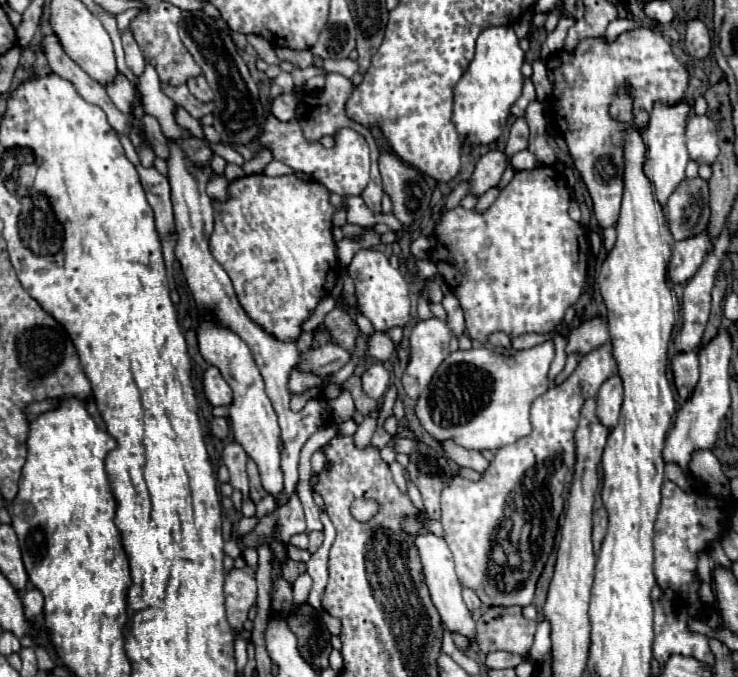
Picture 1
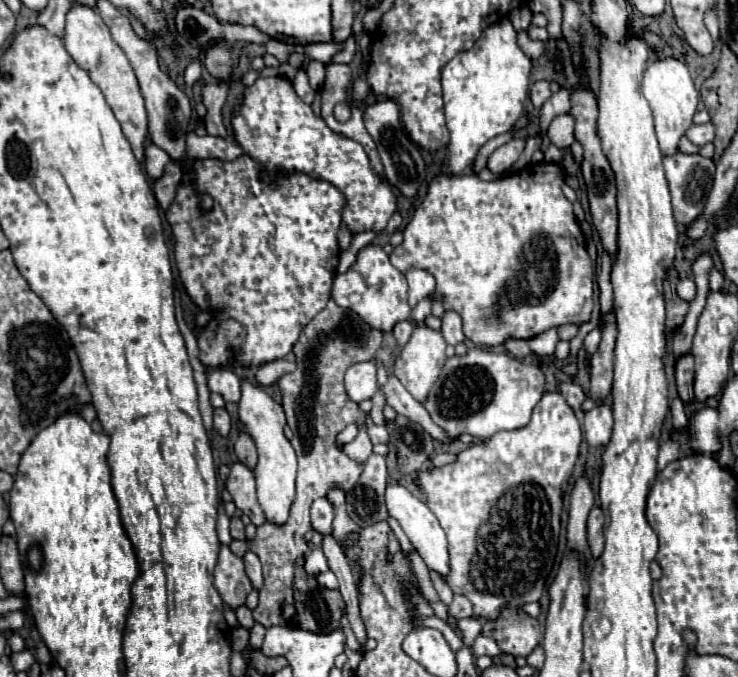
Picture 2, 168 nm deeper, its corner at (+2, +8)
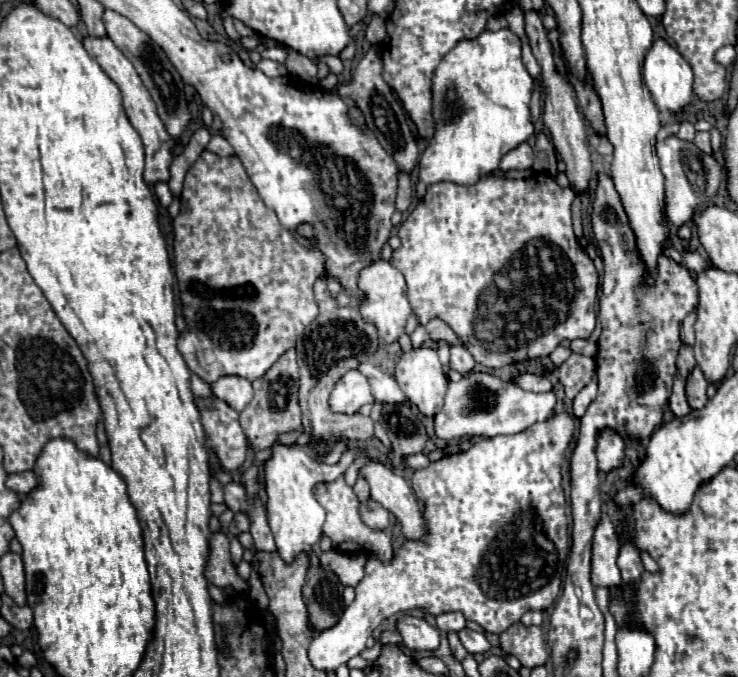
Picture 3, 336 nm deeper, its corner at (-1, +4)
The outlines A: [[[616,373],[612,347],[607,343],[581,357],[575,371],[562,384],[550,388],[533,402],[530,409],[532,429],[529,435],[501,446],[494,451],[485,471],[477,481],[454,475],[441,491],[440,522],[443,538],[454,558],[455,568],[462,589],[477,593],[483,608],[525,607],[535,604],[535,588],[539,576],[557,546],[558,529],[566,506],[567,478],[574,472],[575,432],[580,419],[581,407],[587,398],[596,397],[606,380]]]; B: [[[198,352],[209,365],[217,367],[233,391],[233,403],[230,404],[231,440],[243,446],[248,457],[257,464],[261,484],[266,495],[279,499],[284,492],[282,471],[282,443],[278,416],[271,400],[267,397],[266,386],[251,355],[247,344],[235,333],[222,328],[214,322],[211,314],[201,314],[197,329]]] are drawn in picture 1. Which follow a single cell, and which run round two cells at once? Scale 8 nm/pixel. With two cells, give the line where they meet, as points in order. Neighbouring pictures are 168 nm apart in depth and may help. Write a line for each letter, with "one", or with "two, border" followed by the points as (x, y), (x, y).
A: one
B: one

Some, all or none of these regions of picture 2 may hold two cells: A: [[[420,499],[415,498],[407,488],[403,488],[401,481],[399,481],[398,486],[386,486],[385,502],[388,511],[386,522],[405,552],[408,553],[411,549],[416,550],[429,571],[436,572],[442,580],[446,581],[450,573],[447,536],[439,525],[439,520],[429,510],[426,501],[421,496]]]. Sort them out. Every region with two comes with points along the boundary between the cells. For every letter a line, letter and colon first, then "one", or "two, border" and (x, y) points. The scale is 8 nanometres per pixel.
A: two, border (388, 515), (400, 525), (414, 548)

